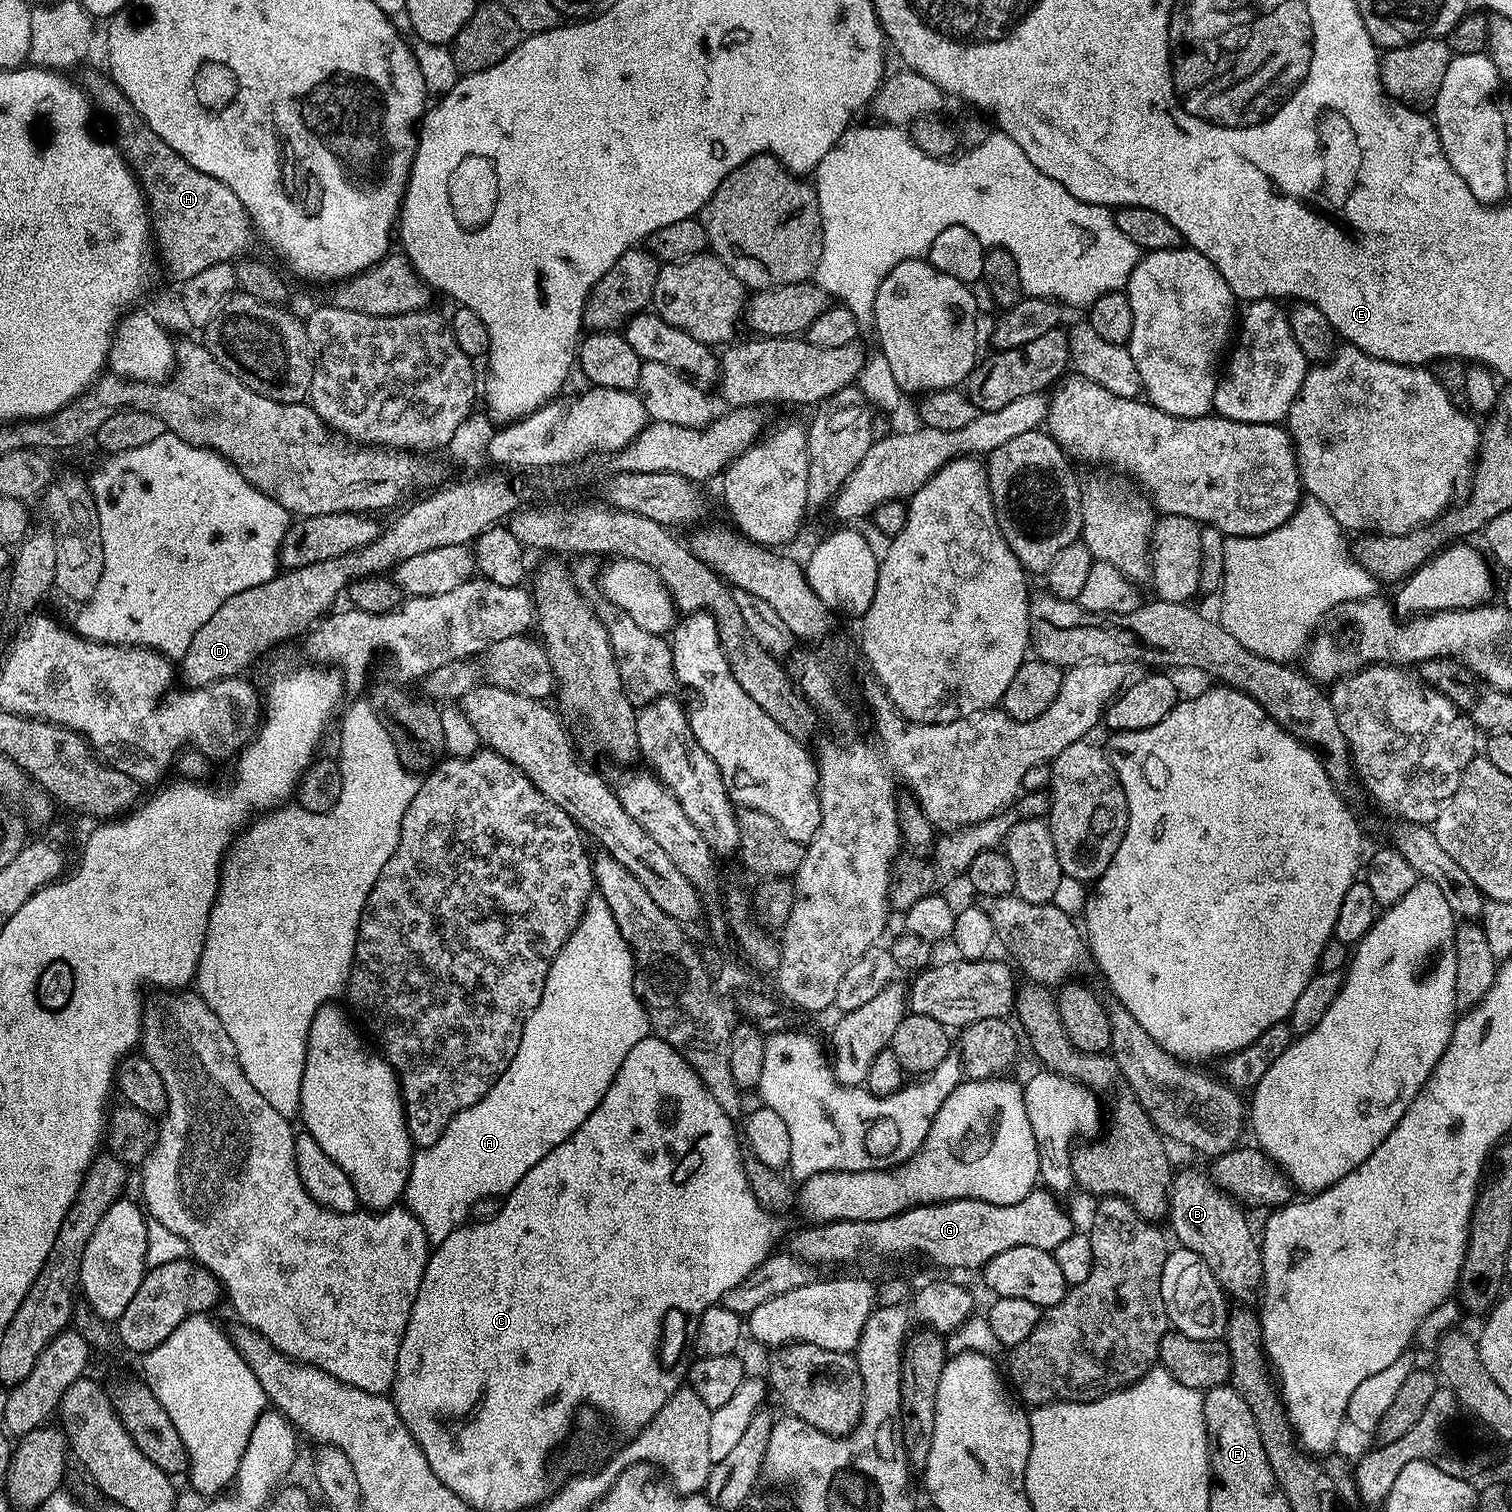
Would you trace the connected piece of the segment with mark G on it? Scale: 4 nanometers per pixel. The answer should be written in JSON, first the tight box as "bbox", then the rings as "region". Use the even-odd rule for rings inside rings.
{"bbox":[787,1190,1074,1269],"region":[[[1037,1190],[1031,1192],[1022,1202],[1013,1204],[991,1204],[981,1200],[945,1200],[939,1204],[917,1204],[897,1216],[881,1220],[834,1220],[827,1224],[804,1226],[788,1240],[787,1251],[804,1260],[807,1264],[850,1264],[863,1256],[908,1256],[917,1252],[925,1256],[932,1264],[940,1268],[976,1268],[983,1269],[994,1254],[1002,1254],[1002,1250],[1014,1250],[1014,1246],[1034,1246],[1038,1250],[1052,1252],[1060,1242],[1074,1233],[1072,1220],[1064,1213],[1064,1208],[1048,1192]]]}

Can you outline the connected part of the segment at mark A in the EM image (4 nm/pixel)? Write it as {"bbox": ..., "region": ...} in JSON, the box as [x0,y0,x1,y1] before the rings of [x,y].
{"bbox":[402,894,648,1245],"region":[[[593,894],[584,907],[584,917],[552,960],[542,998],[522,1030],[518,1054],[514,1054],[508,1069],[481,1100],[459,1112],[448,1123],[434,1146],[421,1148],[412,1157],[410,1178],[402,1200],[414,1218],[422,1222],[429,1245],[441,1244],[454,1229],[461,1227],[478,1201],[507,1196],[531,1168],[550,1154],[550,1150],[569,1140],[598,1102],[606,1098],[606,1090],[610,1090],[616,1080],[618,1066],[626,1062],[626,1054],[648,1035],[648,1015],[636,995],[632,949],[626,938],[622,938],[608,903],[599,894]]]}

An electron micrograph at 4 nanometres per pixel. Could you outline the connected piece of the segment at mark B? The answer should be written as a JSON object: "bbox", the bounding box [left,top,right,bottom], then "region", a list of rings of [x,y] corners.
{"bbox":[1166,1168,1264,1302],"region":[[[1184,1168],[1180,1172],[1179,1169],[1171,1179],[1166,1224],[1172,1227],[1177,1242],[1188,1251],[1185,1253],[1206,1262],[1220,1287],[1236,1302],[1255,1301],[1264,1282],[1260,1241],[1248,1225],[1247,1214],[1241,1205],[1212,1181],[1207,1171]]]}

